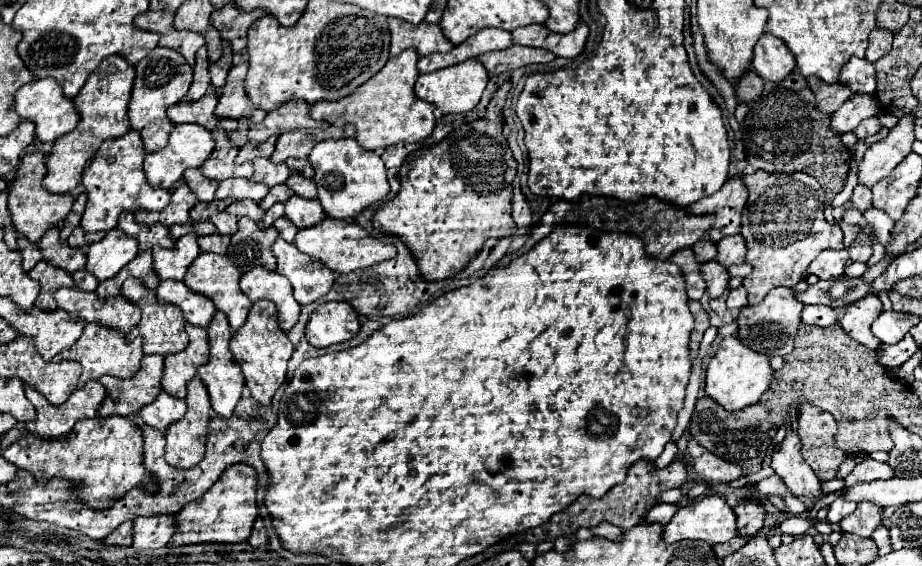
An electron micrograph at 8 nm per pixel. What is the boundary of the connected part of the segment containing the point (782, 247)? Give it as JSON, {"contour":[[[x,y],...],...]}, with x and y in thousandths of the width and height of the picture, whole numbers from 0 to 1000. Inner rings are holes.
{"contour":[[[819,302],[815,309],[808,309],[808,327],[812,334],[812,355],[810,355],[808,369],[806,369],[804,415],[810,426],[810,440],[812,440],[810,443],[810,465],[817,468],[817,482],[806,493],[806,507],[812,518],[810,535],[819,539],[836,511],[841,511],[845,504],[849,504],[849,507],[864,504],[873,489],[880,461],[893,440],[914,440],[914,408],[910,405],[910,398],[901,398],[895,387],[893,373],[895,373],[897,345],[895,345],[893,330],[886,323],[886,316],[875,309],[875,306],[832,306],[832,302]],[[838,359],[841,359],[843,373],[834,373],[838,366]]]}

